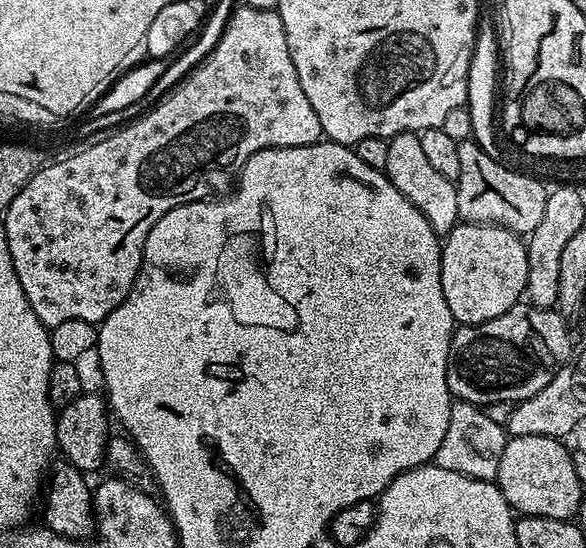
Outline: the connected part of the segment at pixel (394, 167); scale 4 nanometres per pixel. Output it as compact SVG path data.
M400 132L388 140L388 145L390 151L386 157L386 166L382 170L384 175L388 177L390 183L398 186L398 190L402 190L406 198L410 198L410 202L414 202L414 206L418 206L418 210L422 210L426 222L430 222L437 236L441 238L447 236L460 220L456 182L434 170L433 164L427 160L426 153L422 150L422 142L417 133Z

